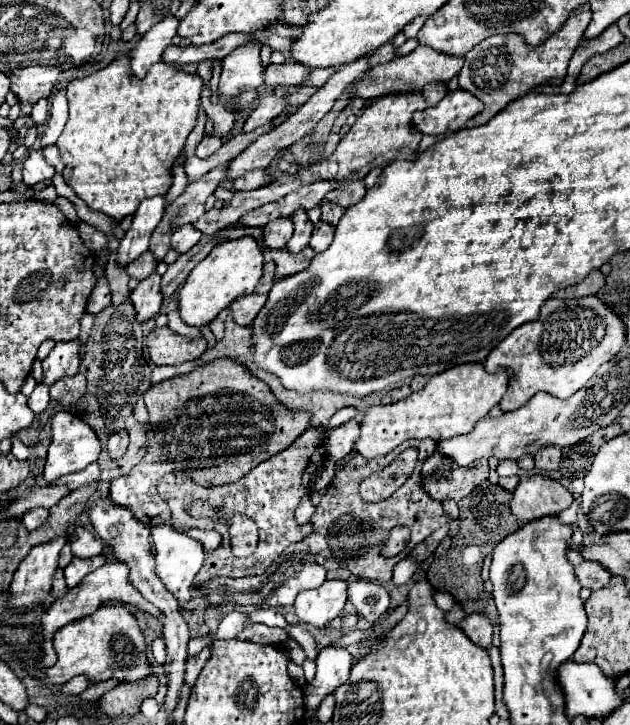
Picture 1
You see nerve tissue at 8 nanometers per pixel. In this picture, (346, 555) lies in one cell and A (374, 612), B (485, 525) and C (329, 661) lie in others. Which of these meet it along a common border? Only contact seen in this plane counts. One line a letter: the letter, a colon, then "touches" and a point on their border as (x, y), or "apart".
A: touches (373, 580)
B: touches (458, 530)
C: apart

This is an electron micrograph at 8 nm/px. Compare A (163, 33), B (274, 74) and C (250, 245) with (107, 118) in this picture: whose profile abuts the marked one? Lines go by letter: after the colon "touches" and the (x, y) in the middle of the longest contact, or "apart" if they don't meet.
A: touches (147, 69)
B: apart
C: apart

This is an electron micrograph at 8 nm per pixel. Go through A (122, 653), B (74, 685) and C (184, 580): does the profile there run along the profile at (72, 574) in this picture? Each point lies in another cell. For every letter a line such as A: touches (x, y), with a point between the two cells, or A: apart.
A: apart
B: apart
C: apart

